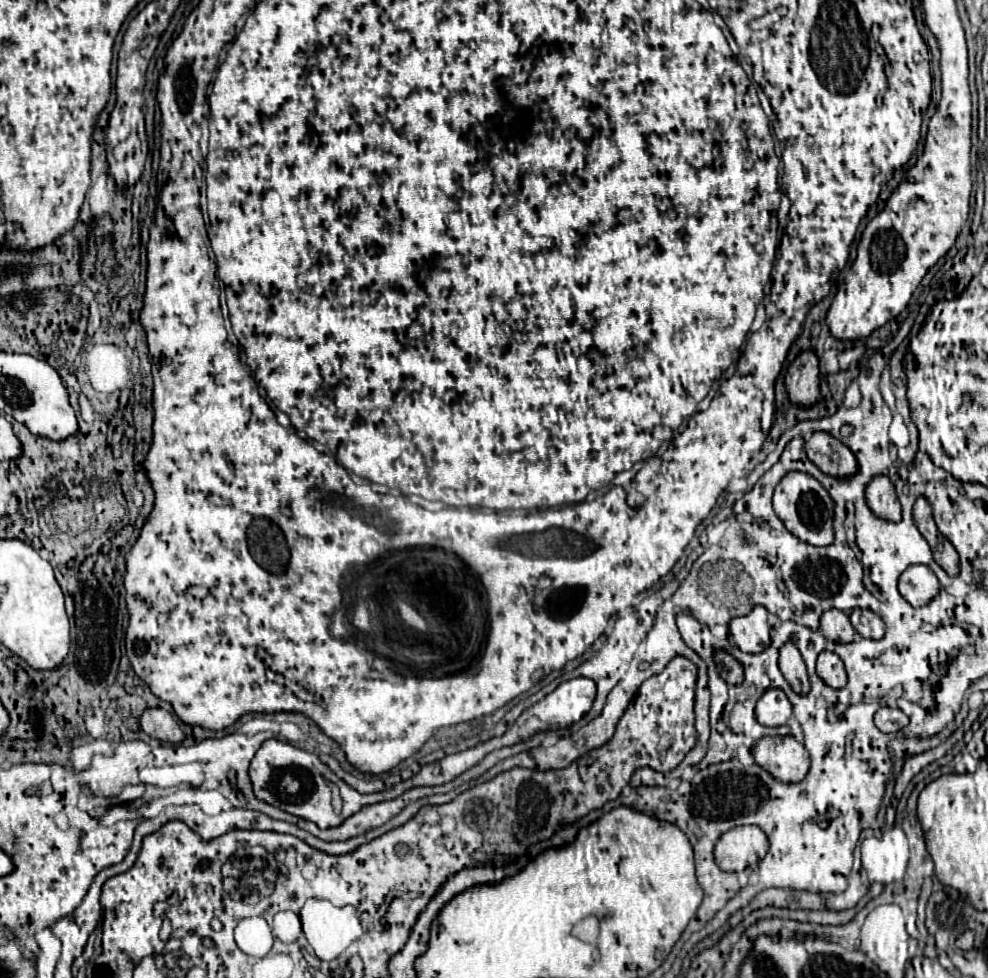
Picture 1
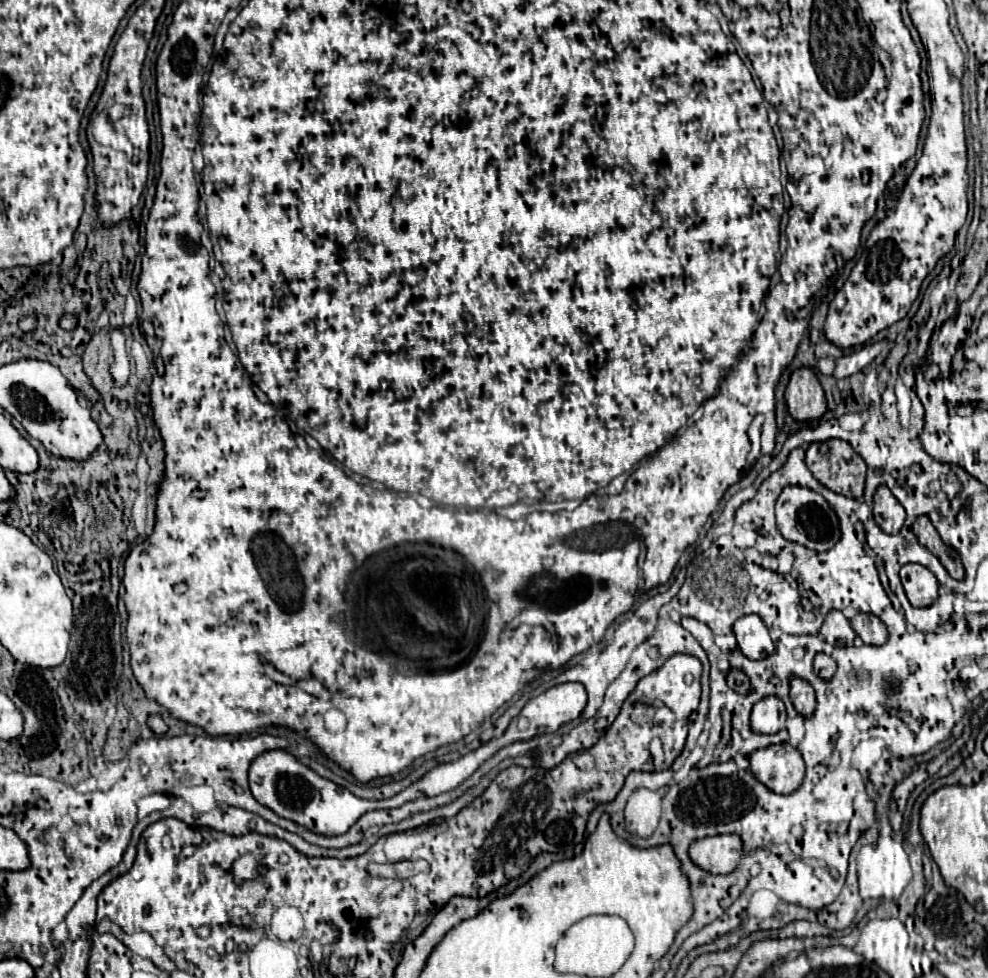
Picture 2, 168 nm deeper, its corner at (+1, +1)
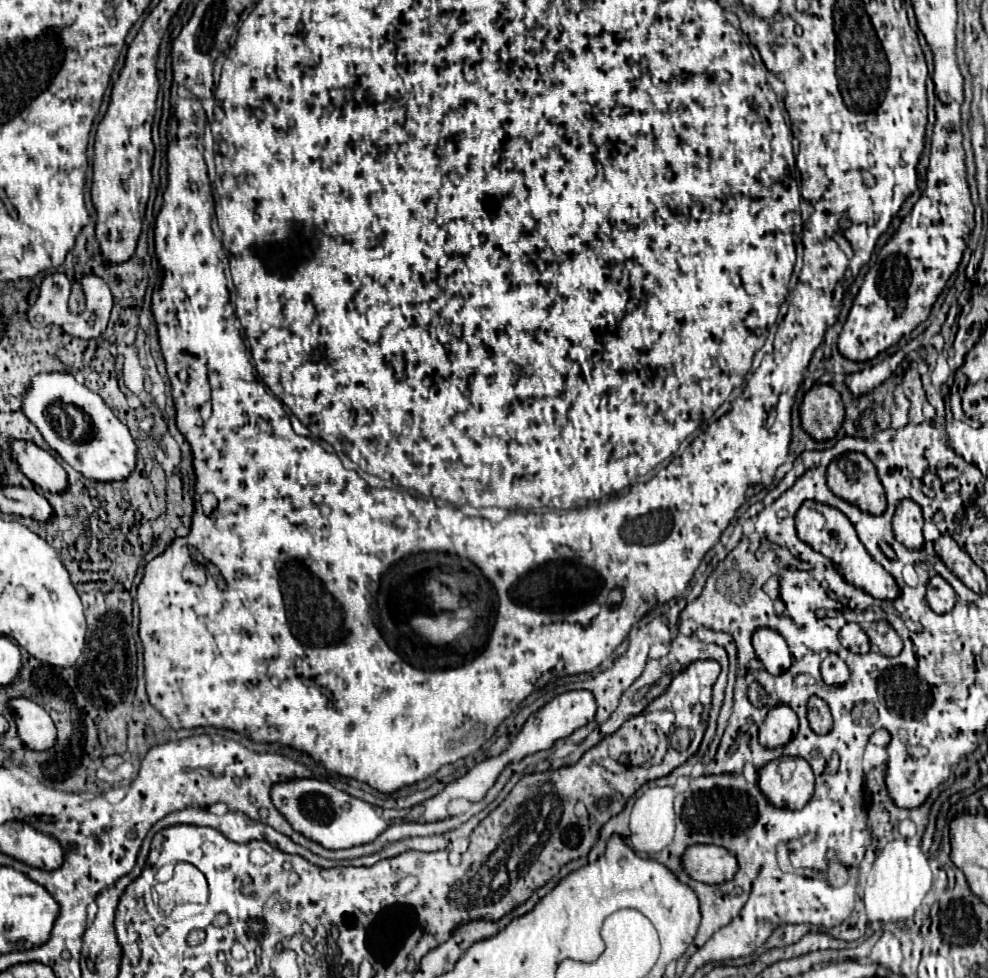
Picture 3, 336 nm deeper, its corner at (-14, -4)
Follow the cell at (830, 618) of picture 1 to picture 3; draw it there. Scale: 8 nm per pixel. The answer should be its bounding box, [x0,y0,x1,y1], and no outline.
[840,622,870,654]

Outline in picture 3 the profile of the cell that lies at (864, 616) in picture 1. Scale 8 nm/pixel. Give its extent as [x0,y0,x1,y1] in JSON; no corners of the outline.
[866,620,902,656]

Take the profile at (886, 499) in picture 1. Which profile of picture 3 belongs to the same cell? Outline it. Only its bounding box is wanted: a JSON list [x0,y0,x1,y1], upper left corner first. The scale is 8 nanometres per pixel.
[894,500,924,550]

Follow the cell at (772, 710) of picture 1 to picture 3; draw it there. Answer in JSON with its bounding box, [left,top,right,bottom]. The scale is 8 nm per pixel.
[760,706,798,748]

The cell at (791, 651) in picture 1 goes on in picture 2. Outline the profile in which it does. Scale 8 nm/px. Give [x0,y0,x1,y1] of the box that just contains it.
[791,677,815,717]

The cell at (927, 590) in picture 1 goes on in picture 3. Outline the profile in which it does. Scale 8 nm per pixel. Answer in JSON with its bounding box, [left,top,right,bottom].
[926,574,956,614]

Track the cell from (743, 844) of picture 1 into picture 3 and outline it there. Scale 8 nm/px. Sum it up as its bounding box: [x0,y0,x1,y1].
[682,844,738,884]

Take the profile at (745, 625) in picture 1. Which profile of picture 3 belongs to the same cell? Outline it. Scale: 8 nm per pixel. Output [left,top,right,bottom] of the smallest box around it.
[752,628,792,676]

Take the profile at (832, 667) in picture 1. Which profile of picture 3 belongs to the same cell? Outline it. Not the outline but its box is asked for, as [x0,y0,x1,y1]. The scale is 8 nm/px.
[820,654,850,686]

